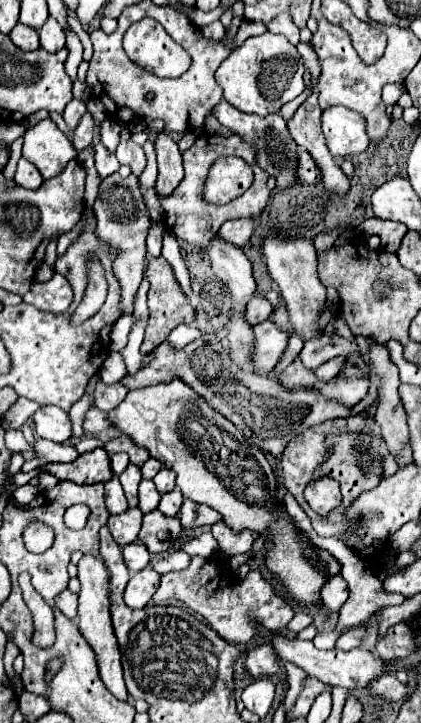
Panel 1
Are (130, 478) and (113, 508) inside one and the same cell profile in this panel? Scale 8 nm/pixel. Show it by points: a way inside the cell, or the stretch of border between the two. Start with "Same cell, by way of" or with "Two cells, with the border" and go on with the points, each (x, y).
Two cells, with the border (119, 477), (129, 507)

